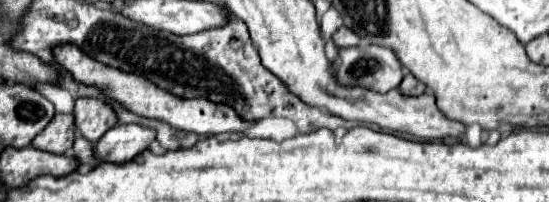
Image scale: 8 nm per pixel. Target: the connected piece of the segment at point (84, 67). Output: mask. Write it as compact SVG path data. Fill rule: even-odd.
M75 45L55 47L53 53L55 53L55 61L61 67L65 67L69 73L73 73L79 83L97 85L97 87L101 87L103 93L107 93L109 99L115 99L115 101L123 103L129 111L133 111L137 115L143 115L143 117L153 117L153 119L167 121L175 129L181 129L181 131L187 131L187 133L197 133L197 135L217 135L217 133L225 133L225 131L243 131L251 125L251 123L239 119L239 115L231 107L217 105L217 103L211 103L207 99L177 99L175 95L159 89L157 85L153 85L151 81L147 81L139 75L123 73L115 67L107 67L103 63L97 63L95 59L87 57Z

